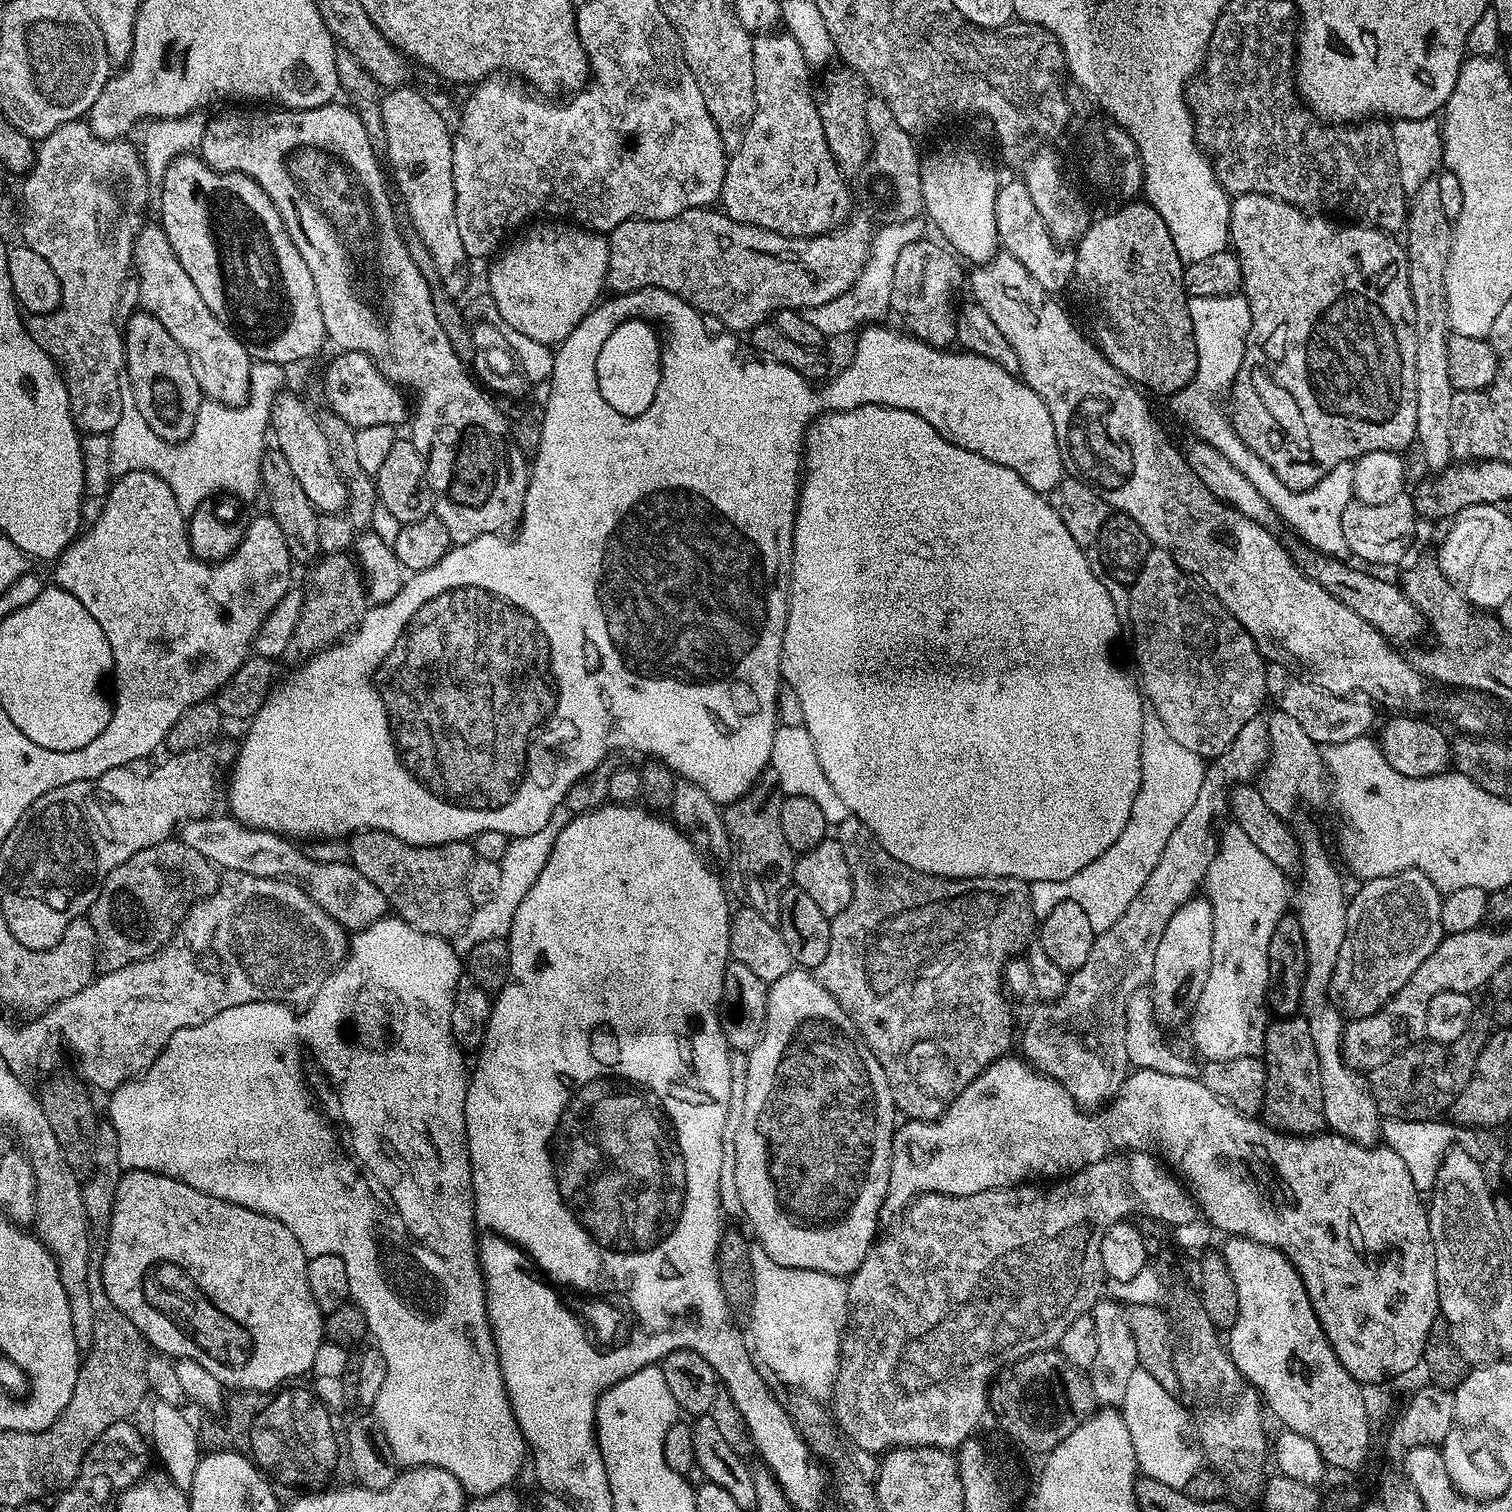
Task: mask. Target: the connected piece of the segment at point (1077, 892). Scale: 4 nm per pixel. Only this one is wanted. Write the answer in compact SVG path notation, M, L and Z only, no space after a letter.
M1145 703L1142 722L1142 782L1134 798L1130 818L1122 834L1118 834L1118 842L1114 842L1110 850L1106 850L1094 862L1090 862L1090 866L1078 870L1078 874L1068 880L1031 881L1028 893L1032 912L1038 918L1043 918L1060 902L1069 900L1082 906L1096 934L1114 926L1114 922L1122 918L1142 886L1146 885L1150 872L1162 857L1170 834L1177 830L1178 824L1186 817L1190 806L1193 806L1199 787L1202 786L1205 767L1202 757L1170 738L1170 730L1166 730L1154 706Z

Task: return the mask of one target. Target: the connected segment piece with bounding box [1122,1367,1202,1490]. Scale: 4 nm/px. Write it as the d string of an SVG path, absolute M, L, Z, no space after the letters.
M1142 1367L1136 1368L1134 1374L1130 1374L1130 1382L1126 1382L1122 1415L1134 1442L1137 1469L1143 1475L1145 1472L1149 1481L1157 1480L1166 1486L1187 1489L1196 1471L1202 1468L1197 1445L1188 1435L1184 1413L1164 1395L1155 1378Z

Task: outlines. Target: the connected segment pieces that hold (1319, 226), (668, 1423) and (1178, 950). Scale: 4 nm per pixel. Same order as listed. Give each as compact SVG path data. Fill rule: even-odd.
M1242 194L1235 197L1230 204L1228 235L1231 251L1236 254L1236 261L1242 270L1242 294L1248 299L1250 306L1250 334L1246 342L1246 350L1242 358L1242 366L1230 389L1230 419L1236 432L1244 439L1245 444L1254 445L1256 453L1271 464L1283 476L1291 488L1301 490L1312 488L1326 472L1334 466L1355 462L1367 452L1399 453L1408 443L1417 439L1416 423L1418 422L1418 402L1416 401L1416 307L1412 301L1412 287L1408 281L1408 253L1405 245L1396 241L1395 235L1381 232L1363 222L1356 222L1353 228L1343 228L1340 224L1331 224L1331 219L1321 218L1316 214L1294 207L1266 194ZM1269 412L1272 420L1297 444L1312 455L1309 464L1292 460L1286 453L1276 453L1268 441L1272 432L1272 420L1264 416Z
M658 1366L632 1372L613 1388L607 1388L598 1405L598 1443L602 1458L624 1460L632 1448L663 1452L667 1431L678 1420L678 1409Z
M1193 898L1170 918L1163 931L1155 953L1154 972L1150 981L1153 1010L1161 1025L1180 1024L1189 1019L1202 986L1210 974L1212 947L1214 946L1214 922L1212 921L1212 902L1207 898Z

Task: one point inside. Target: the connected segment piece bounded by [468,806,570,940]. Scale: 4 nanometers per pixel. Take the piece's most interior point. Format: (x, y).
(522, 862)

